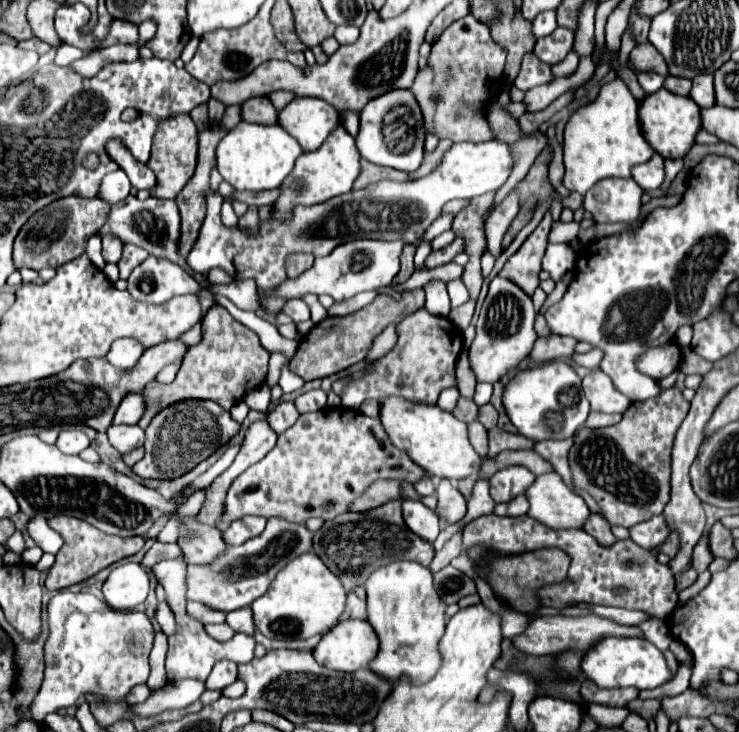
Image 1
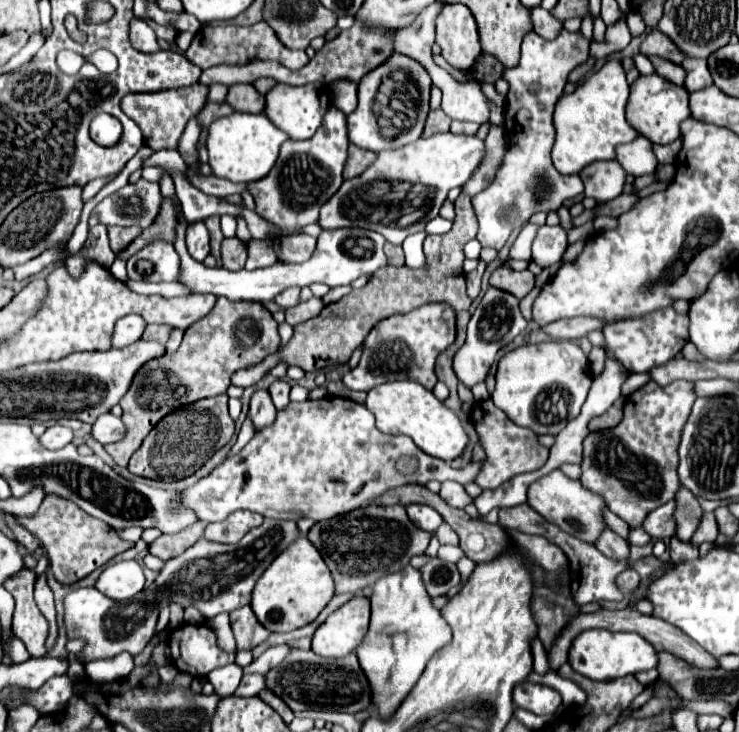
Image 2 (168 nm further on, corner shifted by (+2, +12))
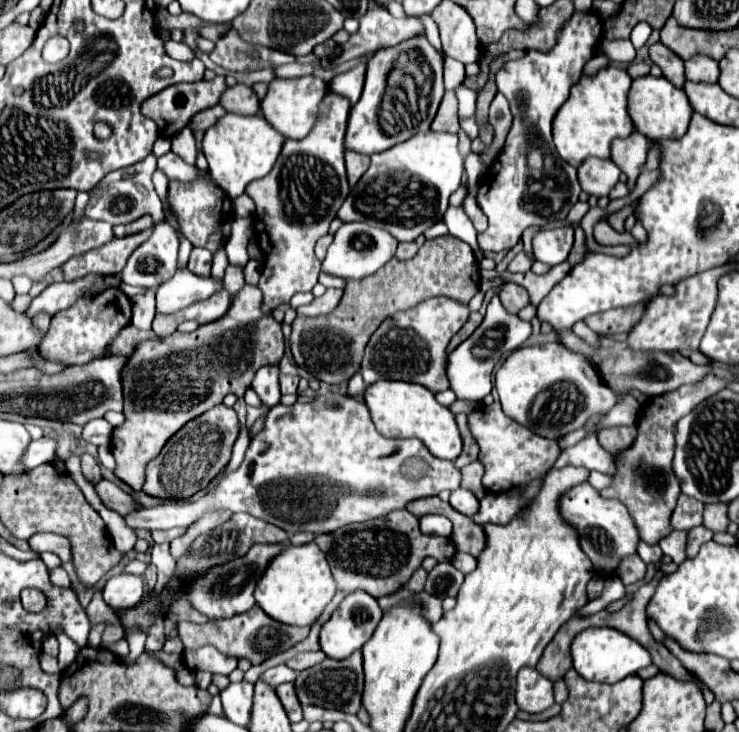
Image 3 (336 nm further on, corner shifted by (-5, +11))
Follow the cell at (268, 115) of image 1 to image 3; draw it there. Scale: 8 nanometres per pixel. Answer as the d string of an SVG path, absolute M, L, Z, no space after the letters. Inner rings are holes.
M242 83L228 87L220 99L220 105L228 113L236 113L236 115L258 115L260 113L258 95L254 93L252 87L242 85Z

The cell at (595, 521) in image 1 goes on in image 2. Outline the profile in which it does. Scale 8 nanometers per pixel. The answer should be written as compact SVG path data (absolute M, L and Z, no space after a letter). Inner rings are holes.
M609 528L599 536L597 544L595 544L607 558L615 558L615 560L623 560L629 556L629 544L621 538L615 536Z

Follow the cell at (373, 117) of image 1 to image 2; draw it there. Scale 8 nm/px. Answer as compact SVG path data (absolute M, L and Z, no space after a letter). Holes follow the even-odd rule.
M393 52L379 68L367 72L367 76L363 76L363 80L359 82L359 88L357 88L359 104L347 116L349 142L371 152L401 148L409 142L415 142L423 132L425 118L430 111L431 87L432 81L427 70L417 60L405 54ZM377 94L387 94L387 102L379 100L377 106L373 108Z

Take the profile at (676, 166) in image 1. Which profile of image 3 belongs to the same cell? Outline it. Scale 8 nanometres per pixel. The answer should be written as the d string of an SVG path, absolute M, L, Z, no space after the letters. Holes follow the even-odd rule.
M564 261L556 267L552 267L548 273L544 275L536 275L532 271L526 271L526 273L504 273L504 279L506 281L514 281L514 283L520 283L522 287L528 287L528 293L530 293L530 301L534 305L538 305L548 293L550 289L564 279L564 275L568 275L568 271L572 269L570 261Z

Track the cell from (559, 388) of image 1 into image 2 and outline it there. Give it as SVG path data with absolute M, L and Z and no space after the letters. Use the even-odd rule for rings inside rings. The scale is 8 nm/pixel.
M541 342L541 344L525 344L515 350L509 350L497 364L495 374L495 392L491 394L497 408L501 408L517 426L531 428L535 434L559 434L581 410L587 392L591 388L593 376L589 368L589 360L583 350L575 342Z

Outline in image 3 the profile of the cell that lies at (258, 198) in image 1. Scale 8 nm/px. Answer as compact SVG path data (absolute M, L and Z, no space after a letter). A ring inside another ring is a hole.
M172 151L166 153L166 155L162 155L162 157L158 159L158 169L160 169L170 181L184 181L184 183L186 183L186 181L196 181L198 177L202 177L196 165L184 163L184 161L182 161L178 155L174 155Z

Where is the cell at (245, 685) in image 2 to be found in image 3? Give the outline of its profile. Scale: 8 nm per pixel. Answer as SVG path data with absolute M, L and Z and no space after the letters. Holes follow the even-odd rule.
M278 665L278 667L272 667L272 669L268 669L266 673L262 673L260 679L262 679L264 683L270 683L270 687L276 689L280 683L294 681L294 679L296 679L296 671L288 669L286 665Z

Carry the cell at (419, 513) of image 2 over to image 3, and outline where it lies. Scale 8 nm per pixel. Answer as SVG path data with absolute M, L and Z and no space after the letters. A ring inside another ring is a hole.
M444 515L420 517L420 529L426 535L444 535L444 537L448 537L452 533L452 525Z

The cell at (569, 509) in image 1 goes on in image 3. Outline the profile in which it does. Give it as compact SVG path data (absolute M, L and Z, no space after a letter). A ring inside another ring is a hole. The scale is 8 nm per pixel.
M584 481L584 483L568 489L560 497L558 505L560 505L558 509L560 509L562 519L570 527L576 529L576 533L580 537L580 547L594 563L594 569L604 571L604 573L616 573L618 561L624 555L636 553L636 545L638 545L640 537L638 537L632 517L628 515L628 509L622 503L618 503L616 499L600 497L600 493L590 483Z

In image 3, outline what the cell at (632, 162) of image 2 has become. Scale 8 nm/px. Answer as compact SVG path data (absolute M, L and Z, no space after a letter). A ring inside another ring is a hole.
M634 131L626 139L616 139L612 143L612 161L628 175L630 187L646 165L648 149L650 149L650 141L638 131Z

